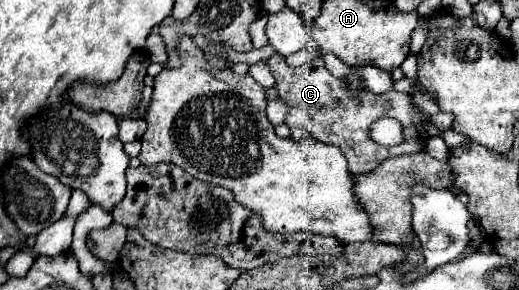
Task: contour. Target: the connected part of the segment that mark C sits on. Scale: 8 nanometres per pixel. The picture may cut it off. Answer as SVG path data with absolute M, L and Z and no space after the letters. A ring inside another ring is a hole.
M272 54L268 58L268 66L276 78L278 96L292 106L292 112L286 118L292 138L294 140L316 138L324 144L338 146L342 150L342 154L346 156L350 172L354 176L376 170L376 166L380 166L384 160L388 160L392 156L414 154L414 152L422 152L426 148L430 134L426 132L426 128L422 124L424 114L414 104L414 96L410 92L402 94L396 90L388 90L384 94L372 94L372 92L348 94L348 90L344 90L344 82L340 82L326 70L322 58L314 58L314 60L306 62L304 66L292 68L286 64L286 60L280 54ZM374 118L400 120L402 130L404 130L404 142L398 146L390 146L390 148L372 142L370 126L372 126L372 122L376 122Z

